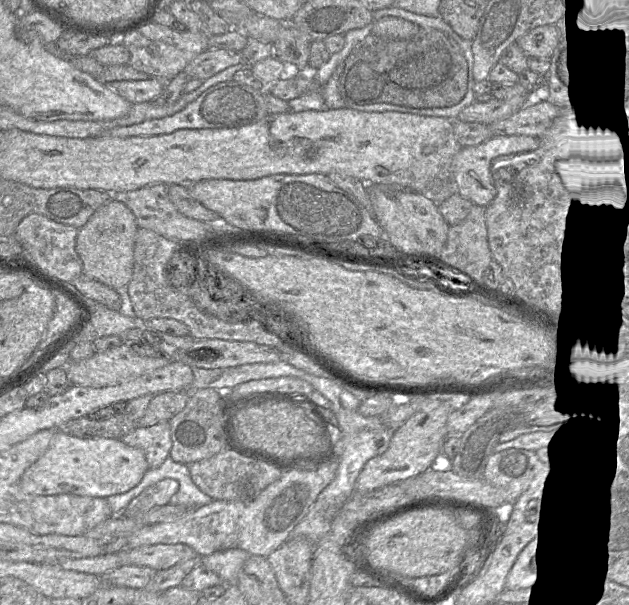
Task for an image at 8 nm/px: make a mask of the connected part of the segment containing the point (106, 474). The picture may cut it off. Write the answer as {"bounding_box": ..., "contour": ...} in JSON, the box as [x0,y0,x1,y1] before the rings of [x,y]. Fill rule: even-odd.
{"bounding_box":[20,430,149,498],"contour":[[[59,430],[52,438],[47,451],[23,473],[20,487],[27,494],[39,496],[74,494],[107,498],[134,488],[148,470],[149,465],[144,452],[139,448],[128,446],[121,439],[81,439]]]}

